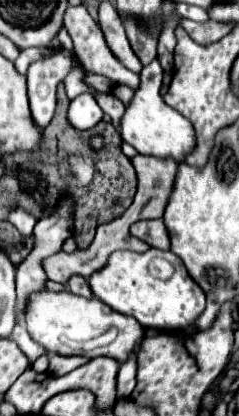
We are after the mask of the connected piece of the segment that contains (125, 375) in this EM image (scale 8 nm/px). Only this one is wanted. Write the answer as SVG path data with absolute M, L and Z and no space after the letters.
M129 358L127 362L121 364L117 376L117 398L129 398L131 392L135 390L135 370L137 370L135 358Z

